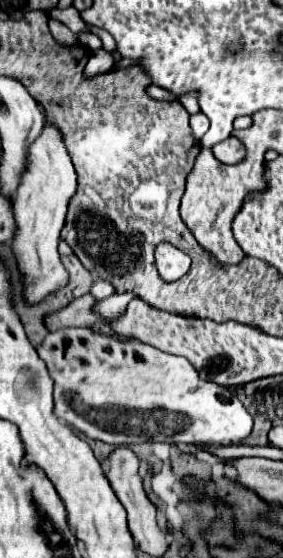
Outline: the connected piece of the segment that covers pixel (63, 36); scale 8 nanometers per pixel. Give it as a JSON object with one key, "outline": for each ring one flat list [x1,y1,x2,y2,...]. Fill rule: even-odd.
{"outline":[[49,20,49,30,51,30,51,34,53,34,53,38,59,42,59,44,63,44,63,46,75,46,75,44,79,44,79,38,77,38,77,34,73,34,67,26,63,26,61,22,57,22,57,20]]}

